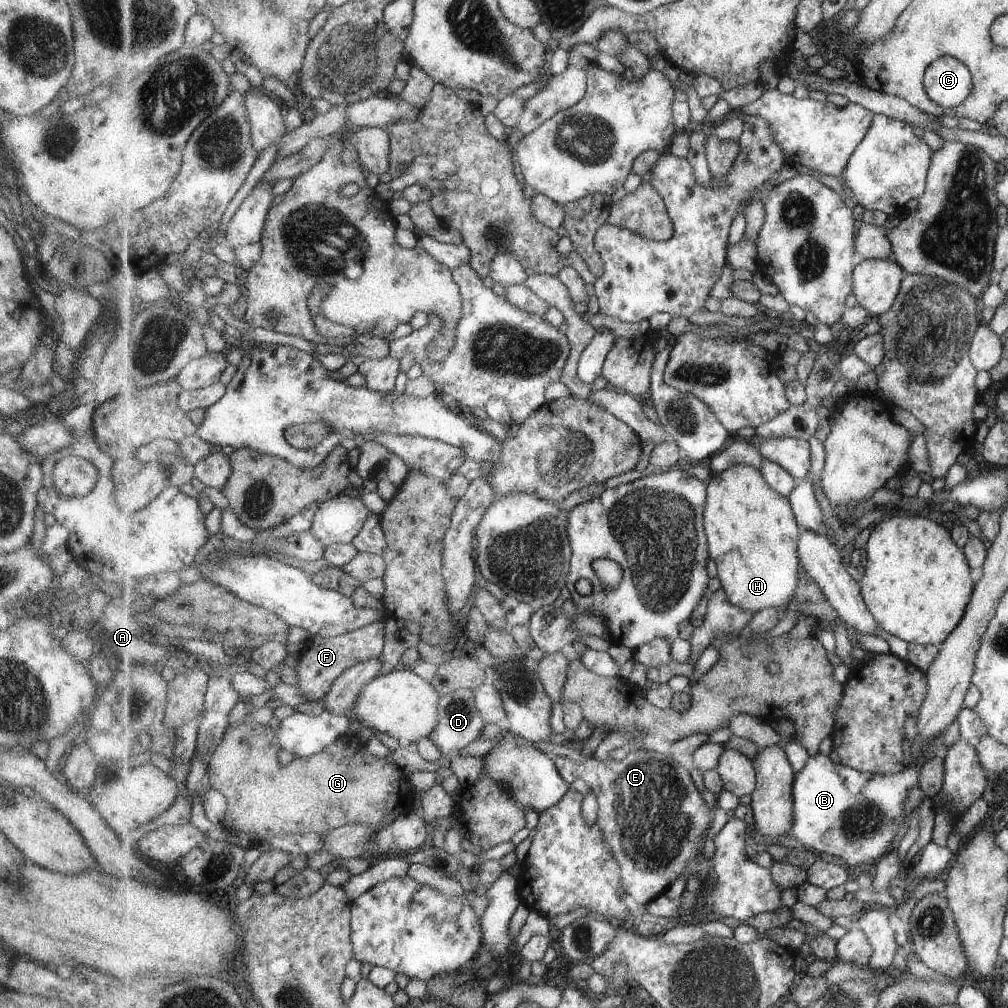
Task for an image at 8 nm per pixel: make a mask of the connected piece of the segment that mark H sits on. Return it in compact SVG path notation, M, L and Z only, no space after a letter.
M736 465L708 483L708 498L704 511L706 538L710 558L717 566L717 577L731 604L753 613L768 607L789 608L790 599L798 590L801 560L798 554L799 524L790 501L778 494L753 465Z

